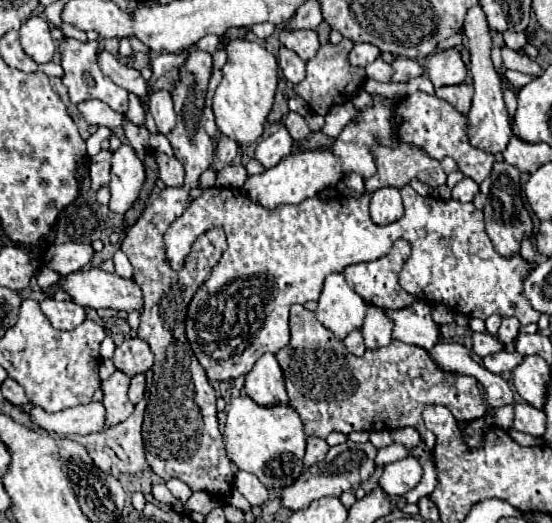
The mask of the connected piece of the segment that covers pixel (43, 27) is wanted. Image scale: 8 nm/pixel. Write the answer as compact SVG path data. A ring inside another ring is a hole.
M31 16L21 26L21 46L29 58L33 58L37 64L51 62L55 54L55 44L51 38L49 24L43 16Z

